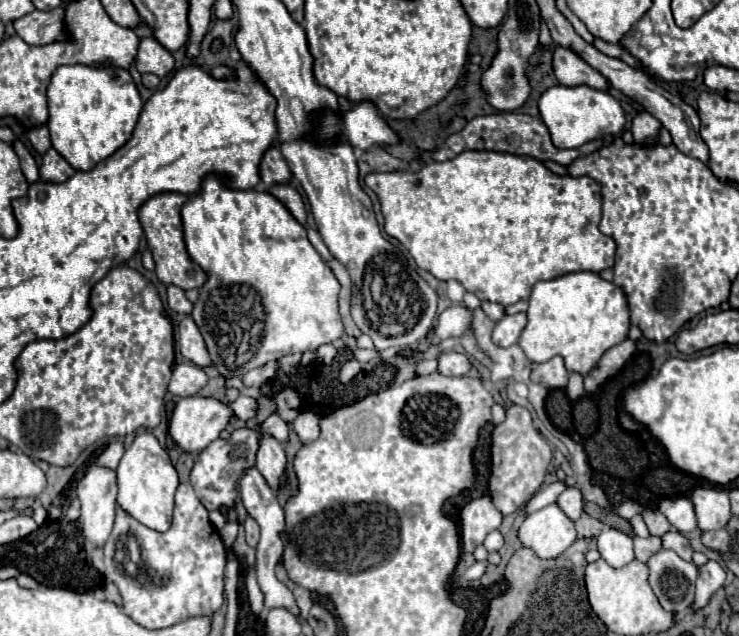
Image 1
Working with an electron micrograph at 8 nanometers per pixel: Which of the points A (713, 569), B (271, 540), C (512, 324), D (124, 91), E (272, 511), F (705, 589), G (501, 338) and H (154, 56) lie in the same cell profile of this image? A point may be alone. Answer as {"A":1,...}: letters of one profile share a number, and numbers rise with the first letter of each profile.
{"A":1,"B":2,"C":3,"D":4,"E":2,"F":1,"G":3,"H":5}

